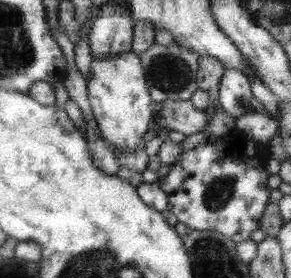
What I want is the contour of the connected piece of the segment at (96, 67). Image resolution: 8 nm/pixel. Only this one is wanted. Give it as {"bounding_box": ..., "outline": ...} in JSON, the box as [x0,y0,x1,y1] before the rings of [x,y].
{"bounding_box":[88,51,154,153],"outline":[[[132,51],[116,54],[107,60],[92,61],[89,70],[88,102],[102,138],[109,142],[111,148],[118,147],[124,153],[143,147],[144,135],[153,119],[154,106],[139,56]]]}

